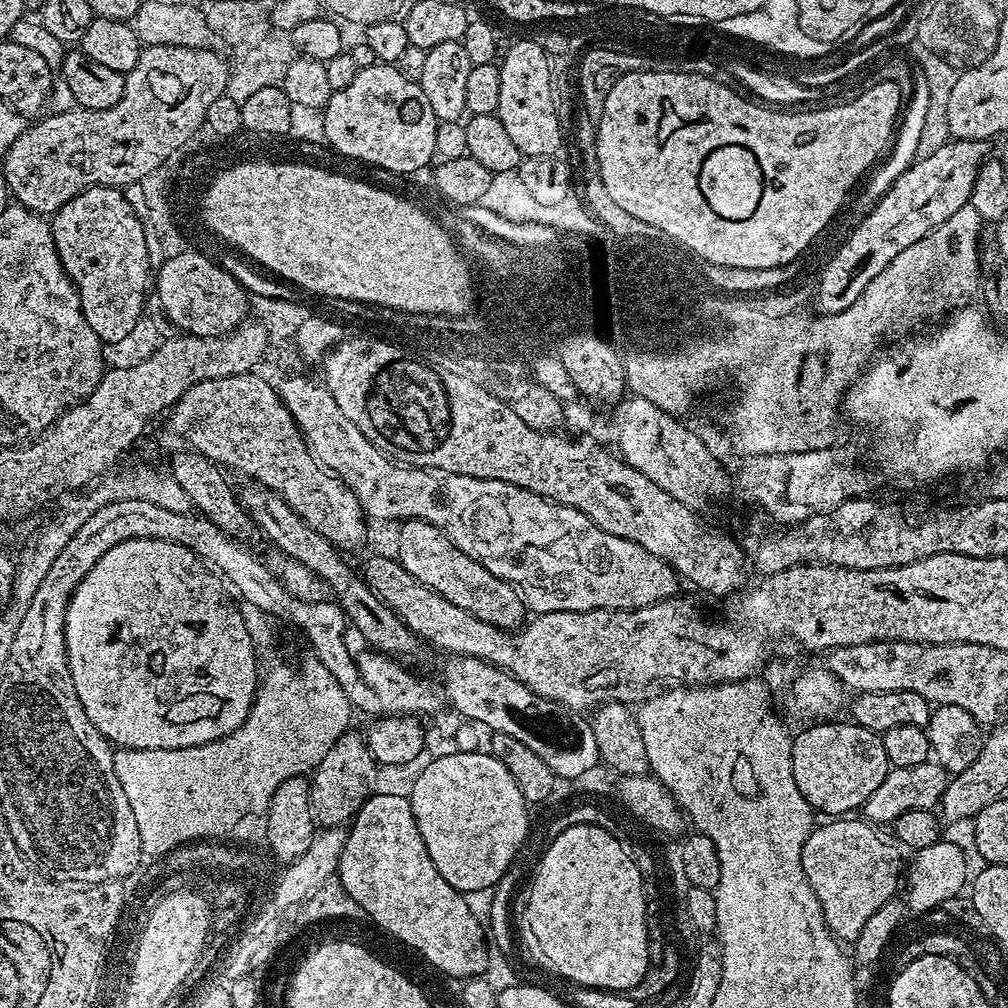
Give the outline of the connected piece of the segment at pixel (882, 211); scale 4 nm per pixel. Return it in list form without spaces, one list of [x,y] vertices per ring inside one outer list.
[[[951,138],[934,154],[931,154],[930,158],[912,163],[893,182],[887,194],[852,228],[853,232],[845,238],[844,245],[829,258],[828,265],[824,269],[819,269],[821,282],[818,301],[822,316],[838,314],[850,307],[862,294],[862,290],[866,290],[866,286],[870,286],[870,282],[878,278],[878,274],[882,274],[882,270],[886,270],[886,266],[890,266],[890,262],[894,262],[894,258],[898,258],[902,250],[906,250],[906,246],[914,246],[914,242],[929,236],[934,229],[942,226],[942,222],[946,222],[951,216],[958,214],[958,210],[966,207],[972,199],[974,178],[978,178],[978,170],[984,165],[989,155],[988,147],[990,144],[987,140]]]

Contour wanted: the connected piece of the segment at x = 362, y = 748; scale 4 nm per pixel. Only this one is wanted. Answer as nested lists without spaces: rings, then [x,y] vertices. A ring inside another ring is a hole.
[[[363,731],[344,732],[342,738],[338,738],[338,742],[330,746],[326,758],[322,758],[322,762],[310,776],[312,818],[321,829],[338,828],[351,821],[357,810],[375,793],[377,767]]]

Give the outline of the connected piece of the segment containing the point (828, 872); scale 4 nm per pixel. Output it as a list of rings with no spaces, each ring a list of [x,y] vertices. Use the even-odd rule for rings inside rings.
[[[832,818],[827,821],[829,824],[824,824],[821,826],[821,828],[820,825],[813,827],[812,833],[808,835],[806,842],[802,846],[802,870],[806,874],[806,878],[810,882],[810,886],[814,890],[814,894],[820,903],[820,912],[824,915],[824,925],[826,925],[826,927],[831,930],[832,935],[841,942],[847,942],[847,940],[848,942],[855,942],[859,936],[859,931],[862,930],[862,926],[864,926],[865,923],[869,921],[870,916],[874,914],[874,912],[878,910],[878,908],[882,906],[883,903],[895,897],[898,892],[896,891],[896,887],[898,887],[899,884],[901,887],[902,884],[902,864],[900,868],[901,849],[897,847],[897,845],[893,843],[891,839],[889,839],[890,841],[883,840],[883,838],[880,837],[878,833],[876,833],[879,831],[877,831],[877,829],[873,827],[869,821],[863,818],[857,818],[857,820],[852,819],[856,818]]]

